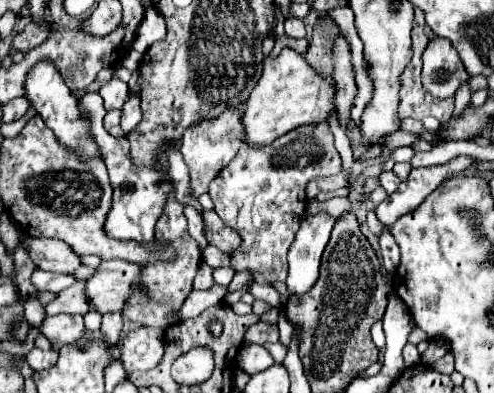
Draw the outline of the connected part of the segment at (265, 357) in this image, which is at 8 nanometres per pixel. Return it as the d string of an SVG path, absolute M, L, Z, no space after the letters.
M247 345L239 353L239 367L249 375L255 375L271 365L273 365L273 357L263 345Z

